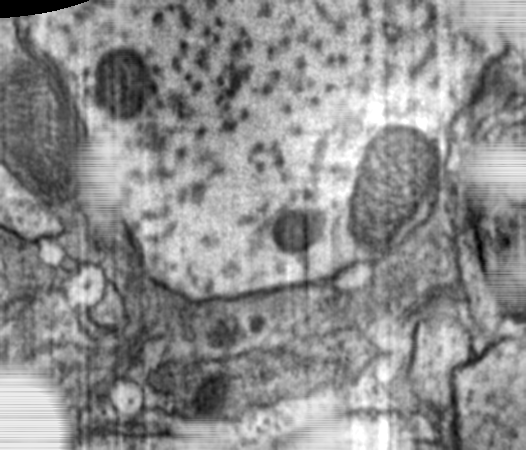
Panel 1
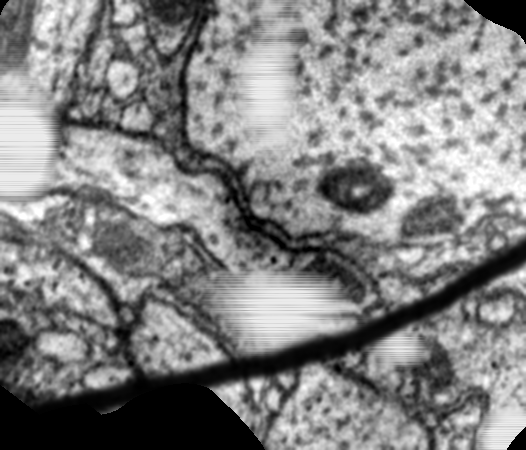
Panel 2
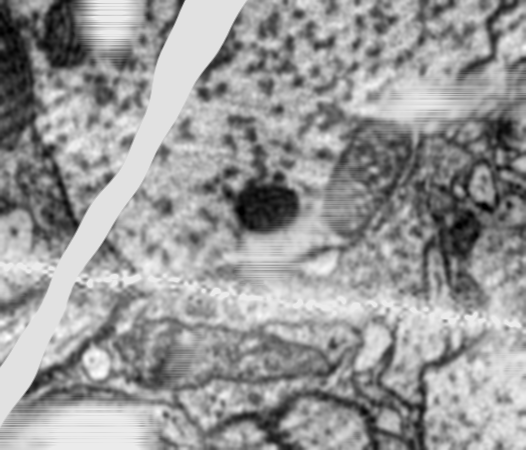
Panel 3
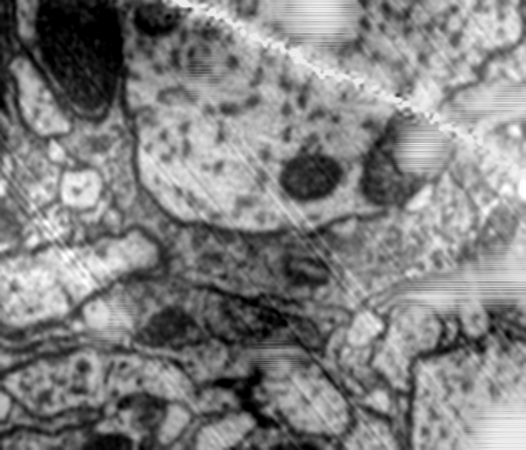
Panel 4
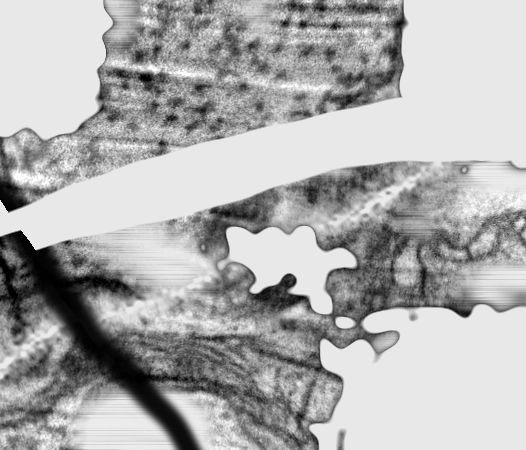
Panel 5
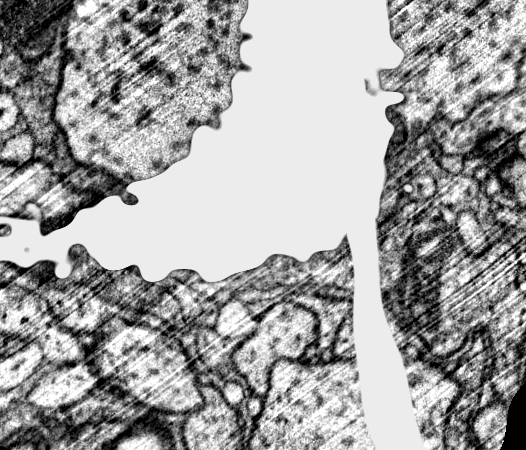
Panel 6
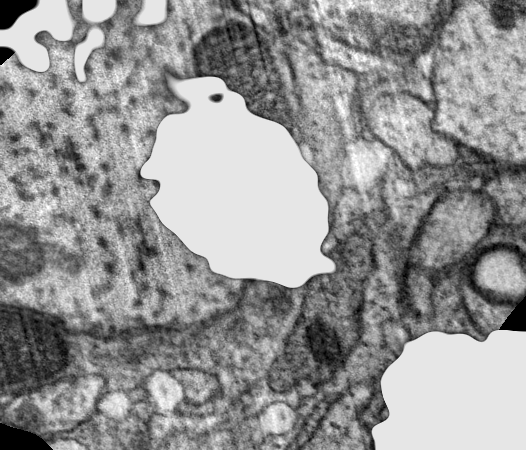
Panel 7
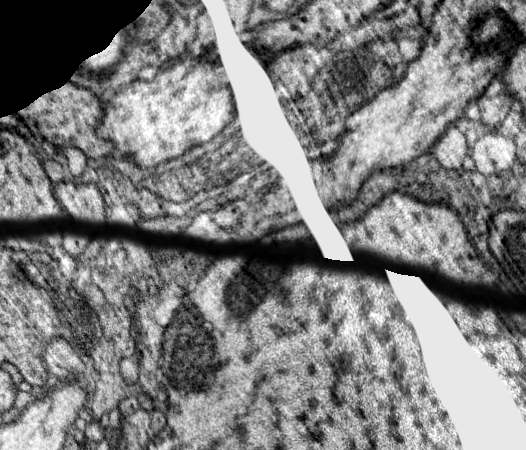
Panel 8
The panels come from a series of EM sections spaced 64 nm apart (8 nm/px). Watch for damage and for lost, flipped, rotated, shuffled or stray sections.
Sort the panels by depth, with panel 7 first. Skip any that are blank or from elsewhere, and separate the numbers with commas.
7, 1, 3, 4, 6, 8, 2, 5

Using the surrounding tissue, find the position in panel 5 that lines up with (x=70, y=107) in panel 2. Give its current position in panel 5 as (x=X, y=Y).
(x=7, y=279)

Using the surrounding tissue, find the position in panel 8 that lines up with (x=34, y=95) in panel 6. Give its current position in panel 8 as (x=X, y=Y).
(x=476, y=198)

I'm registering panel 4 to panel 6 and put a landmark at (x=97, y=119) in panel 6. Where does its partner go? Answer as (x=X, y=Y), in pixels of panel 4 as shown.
(x=178, y=170)

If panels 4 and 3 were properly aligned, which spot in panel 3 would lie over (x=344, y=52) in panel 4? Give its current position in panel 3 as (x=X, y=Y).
(x=322, y=88)

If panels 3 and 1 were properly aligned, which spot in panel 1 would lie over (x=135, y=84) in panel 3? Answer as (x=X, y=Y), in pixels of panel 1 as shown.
(x=193, y=131)

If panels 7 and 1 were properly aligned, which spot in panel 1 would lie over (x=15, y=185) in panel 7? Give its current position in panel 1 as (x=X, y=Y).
(x=180, y=49)

